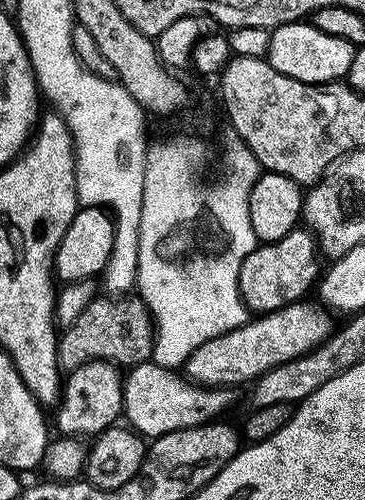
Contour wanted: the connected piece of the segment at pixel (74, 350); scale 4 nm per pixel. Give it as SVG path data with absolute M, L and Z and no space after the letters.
M108 296L96 298L85 313L67 329L58 342L58 357L64 372L78 370L93 361L111 362L120 368L130 369L152 362L156 345L156 330L152 314L140 299L122 298L114 301Z

